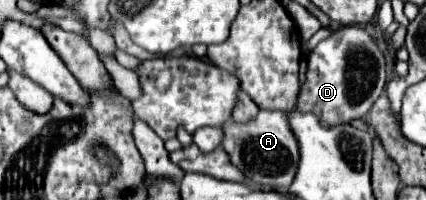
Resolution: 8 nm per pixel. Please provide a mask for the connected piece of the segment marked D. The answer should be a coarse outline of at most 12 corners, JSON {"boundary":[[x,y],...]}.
{"boundary":[[342,26],[308,58],[300,112],[364,118],[384,92],[386,56]]}

